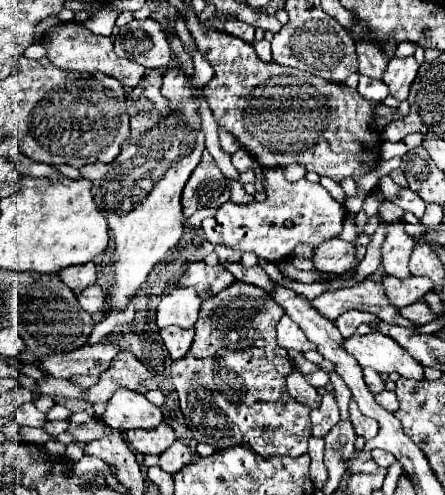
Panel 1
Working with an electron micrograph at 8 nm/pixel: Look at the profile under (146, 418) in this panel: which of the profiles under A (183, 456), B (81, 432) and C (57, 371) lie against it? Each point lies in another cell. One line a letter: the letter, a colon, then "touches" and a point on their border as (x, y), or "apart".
A: apart
B: touches (107, 425)
C: apart

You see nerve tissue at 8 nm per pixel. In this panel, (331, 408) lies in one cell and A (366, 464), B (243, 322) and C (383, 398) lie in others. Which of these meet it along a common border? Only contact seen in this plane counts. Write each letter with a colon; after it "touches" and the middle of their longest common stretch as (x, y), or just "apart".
A: apart
B: touches (311, 422)
C: apart

